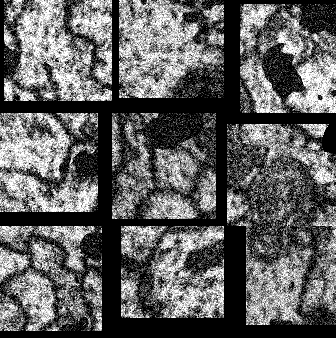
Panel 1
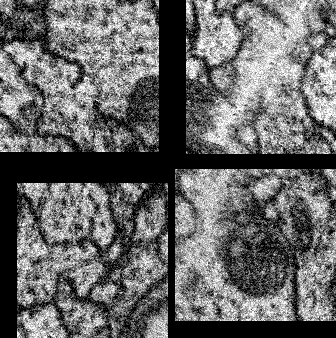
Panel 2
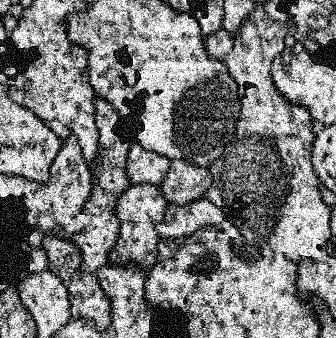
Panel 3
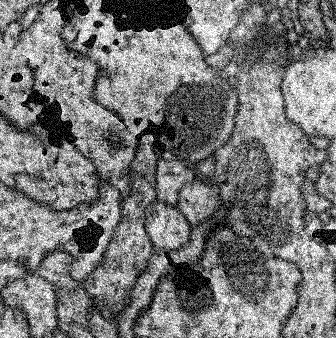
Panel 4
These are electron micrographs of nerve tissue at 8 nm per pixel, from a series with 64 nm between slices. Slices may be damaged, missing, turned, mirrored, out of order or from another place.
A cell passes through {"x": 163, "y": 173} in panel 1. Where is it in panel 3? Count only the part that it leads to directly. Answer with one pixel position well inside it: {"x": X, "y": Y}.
{"x": 142, "y": 167}

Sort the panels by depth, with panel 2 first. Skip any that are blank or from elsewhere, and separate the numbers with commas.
2, 4, 1, 3

